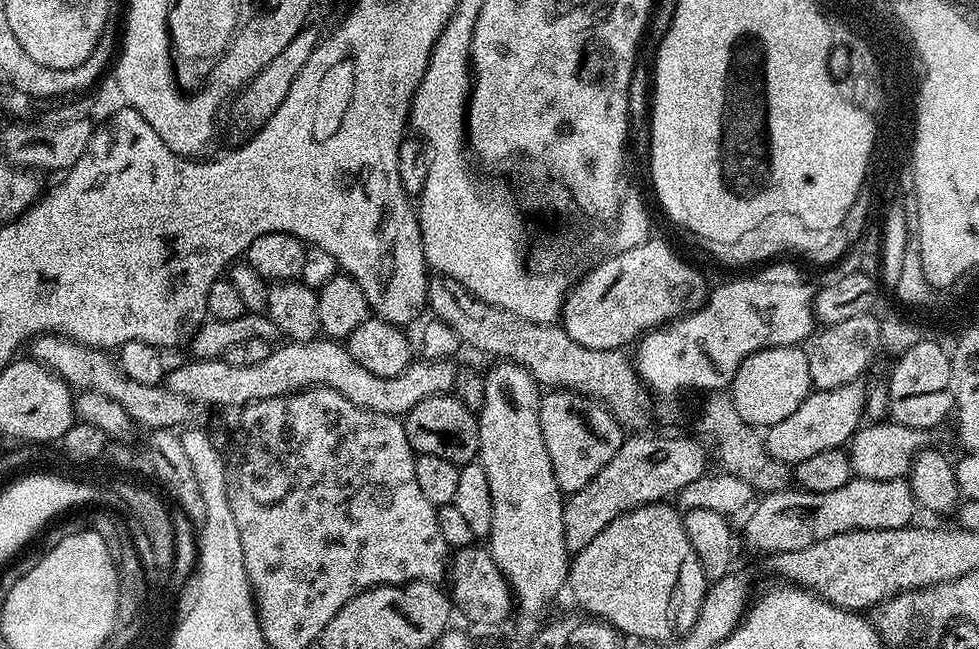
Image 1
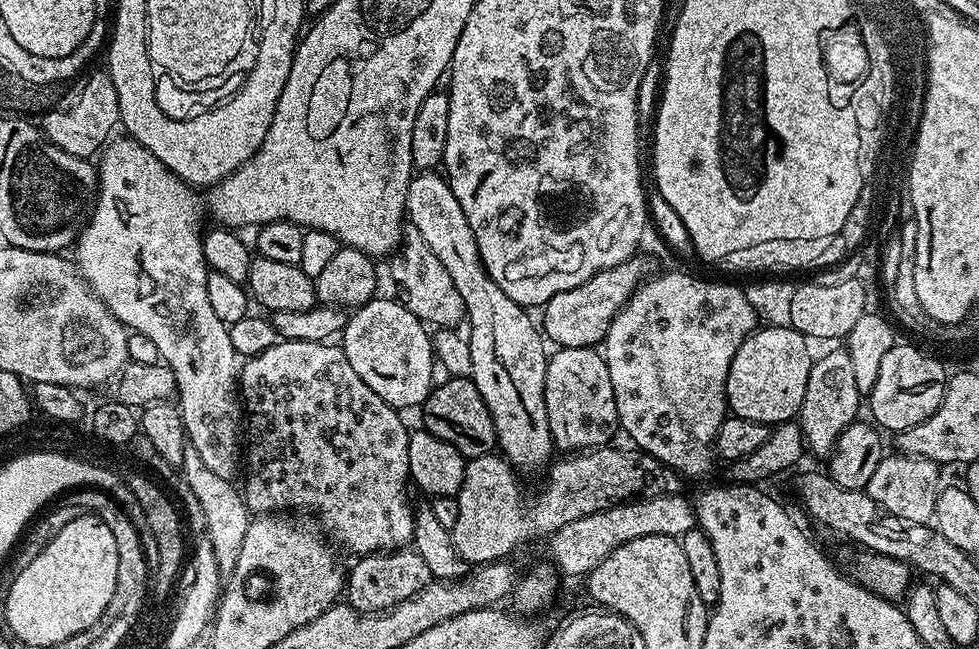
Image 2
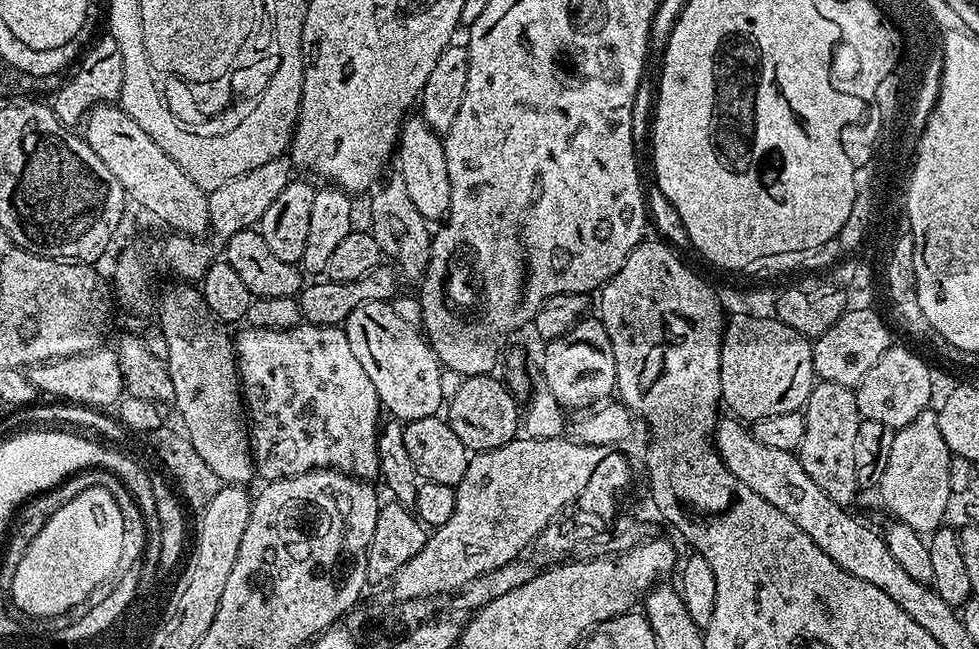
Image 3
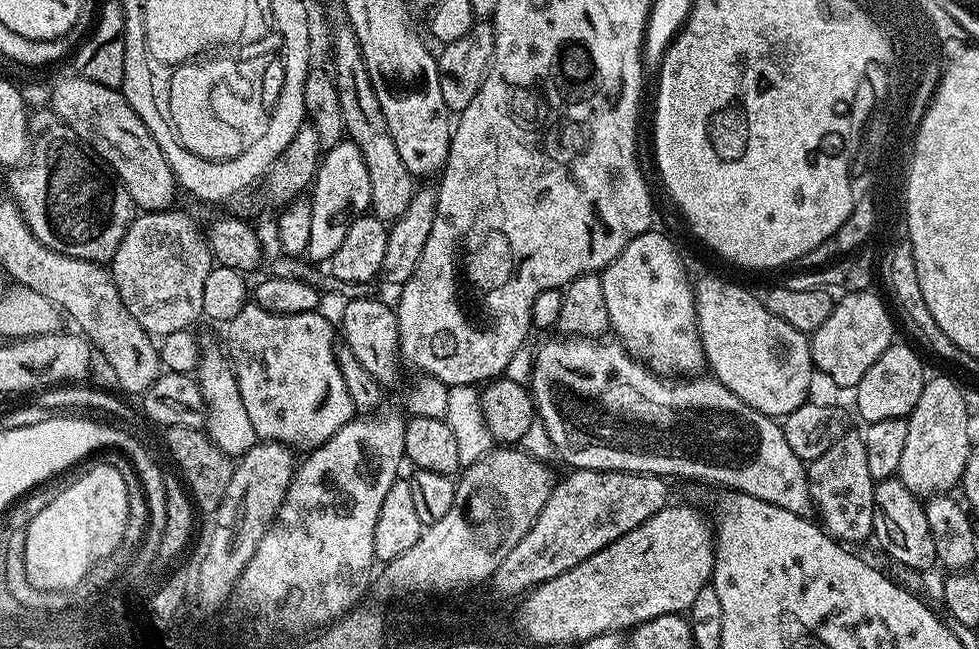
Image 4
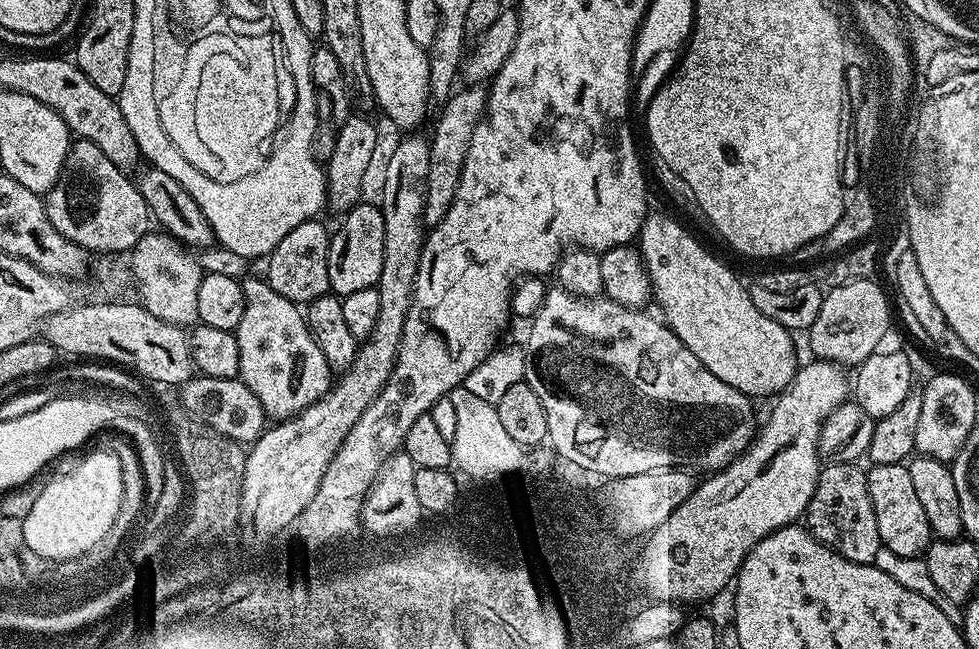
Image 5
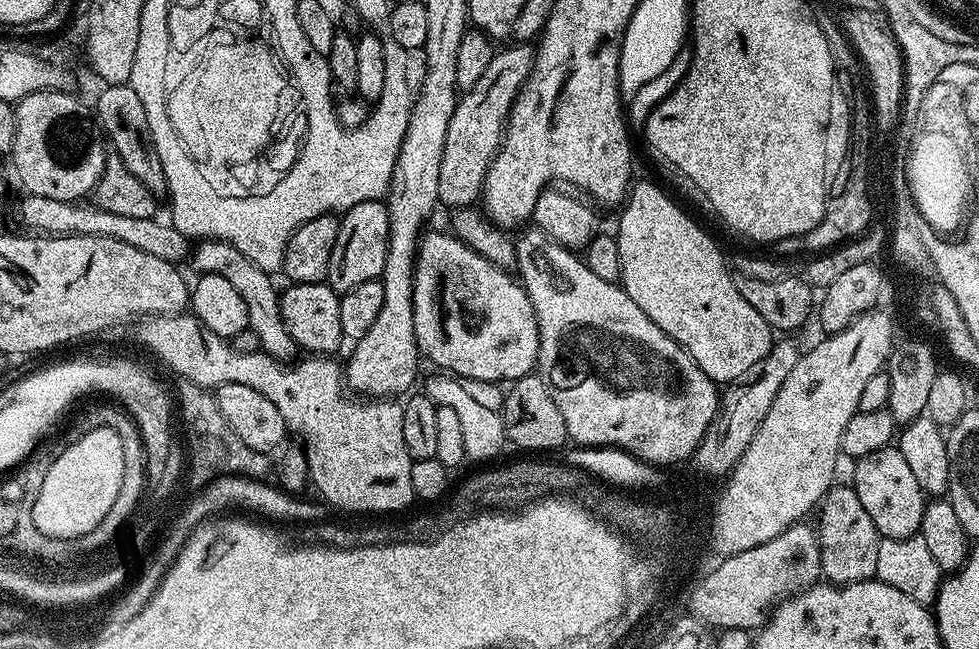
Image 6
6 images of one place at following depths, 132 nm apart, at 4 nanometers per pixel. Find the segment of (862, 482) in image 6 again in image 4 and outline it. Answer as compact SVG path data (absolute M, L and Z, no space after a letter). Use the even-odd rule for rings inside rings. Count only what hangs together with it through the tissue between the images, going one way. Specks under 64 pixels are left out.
M898 478L875 481L874 490L874 526L872 536L880 543L880 548L889 556L889 561L902 563L921 574L931 564L937 563L934 550L934 537L930 534L930 526L926 522L924 504L921 497L915 496Z

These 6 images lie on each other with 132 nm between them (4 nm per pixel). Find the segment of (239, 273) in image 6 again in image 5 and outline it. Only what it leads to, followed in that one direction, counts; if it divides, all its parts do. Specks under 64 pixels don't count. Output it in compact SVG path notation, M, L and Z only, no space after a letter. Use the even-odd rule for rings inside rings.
M254 274L244 276L242 283L246 310L242 310L242 322L238 322L235 330L240 367L238 378L246 386L250 386L250 390L254 390L254 398L258 398L258 402L262 404L265 417L276 422L286 420L325 396L334 383L334 373L327 365L326 357L319 349L318 342L312 337L301 305L290 302L290 298L282 298L282 294L274 294L267 279L260 277L259 280Z

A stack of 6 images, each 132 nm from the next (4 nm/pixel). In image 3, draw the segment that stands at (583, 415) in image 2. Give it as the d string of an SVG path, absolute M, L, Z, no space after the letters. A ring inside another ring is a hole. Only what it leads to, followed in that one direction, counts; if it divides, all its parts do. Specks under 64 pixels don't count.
M598 318L588 319L577 320L569 332L562 334L562 338L554 338L543 345L542 379L564 410L591 409L607 401L616 386L616 367L614 350L610 346L610 334L606 334L606 326Z

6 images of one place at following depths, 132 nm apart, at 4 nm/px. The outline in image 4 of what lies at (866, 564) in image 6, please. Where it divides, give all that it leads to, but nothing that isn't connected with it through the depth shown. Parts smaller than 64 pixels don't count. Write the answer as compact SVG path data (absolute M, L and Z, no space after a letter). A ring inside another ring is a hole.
M846 434L826 454L807 465L808 492L812 496L815 515L828 535L848 546L857 546L872 536L874 526L874 490L876 489L866 462L863 435Z

